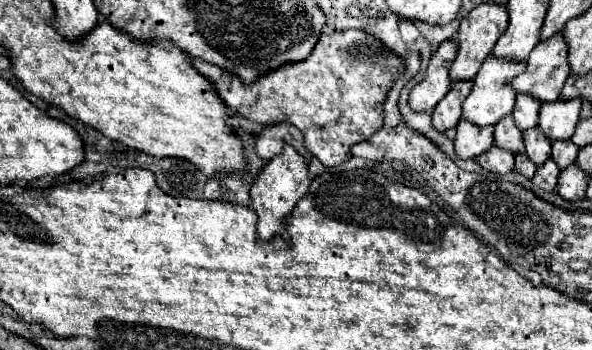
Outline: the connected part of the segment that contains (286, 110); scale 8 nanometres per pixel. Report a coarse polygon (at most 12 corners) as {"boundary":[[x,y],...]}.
{"boundary":[[358,29],[252,85],[188,55],[228,109],[296,125],[326,167],[382,125],[398,55]]}

